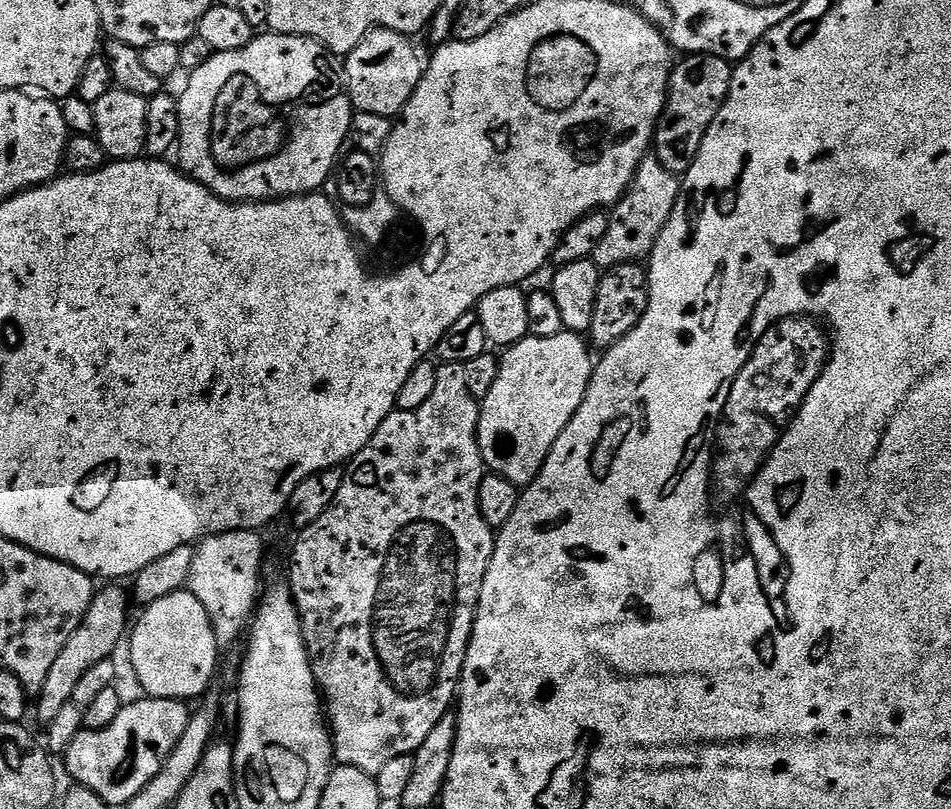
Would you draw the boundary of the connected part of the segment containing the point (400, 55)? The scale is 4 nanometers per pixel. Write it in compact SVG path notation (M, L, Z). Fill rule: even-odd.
M373 28L366 34L366 38L362 38L362 42L358 42L358 46L354 46L354 50L343 61L342 71L346 91L356 112L399 117L406 102L410 102L418 82L424 77L426 67L412 43L401 32L389 28Z

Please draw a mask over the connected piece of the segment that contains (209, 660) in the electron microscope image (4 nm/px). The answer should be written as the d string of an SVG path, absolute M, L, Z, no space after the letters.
M181 590L166 598L158 598L158 602L147 605L141 612L144 613L141 614L140 621L137 624L135 621L130 632L132 645L128 648L128 656L132 659L132 672L136 675L137 682L148 691L145 693L157 700L183 700L185 702L192 702L203 697L213 687L212 679L215 676L217 679L218 665L222 660L214 626L210 622L210 614L206 614L206 606L202 606L202 602L198 602L198 598L194 598L192 592Z

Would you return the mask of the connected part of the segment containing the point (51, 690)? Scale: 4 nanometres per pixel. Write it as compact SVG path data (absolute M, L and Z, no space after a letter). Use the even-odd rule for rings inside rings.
M104 586L97 591L96 597L92 599L90 610L86 610L86 618L82 618L82 622L78 626L78 630L74 630L74 634L70 634L70 642L66 642L66 646L60 653L58 659L54 662L54 667L50 669L50 674L46 674L46 686L42 686L42 690L38 693L37 702L34 704L34 716L41 720L41 725L48 725L54 722L54 717L62 711L62 706L72 703L72 695L78 682L87 672L94 666L98 666L98 662L103 660L111 660L117 654L116 647L120 644L120 639L125 639L126 633L130 628L130 620L128 624L128 600L130 604L130 592L124 589L124 586Z

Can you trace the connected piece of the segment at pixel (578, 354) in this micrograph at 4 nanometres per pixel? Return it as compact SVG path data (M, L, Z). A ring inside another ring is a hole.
M566 330L562 334L554 334L554 338L534 338L533 336L527 335L523 340L519 340L517 344L513 344L511 348L507 349L500 356L498 378L494 381L494 386L491 388L490 394L486 394L486 398L480 406L480 453L489 473L506 478L510 482L514 482L517 486L531 484L532 479L542 470L542 466L546 462L546 458L550 454L554 442L558 442L562 430L566 430L570 418L574 418L578 406L582 406L582 398L586 398L586 390L592 381L592 369L594 367L594 356L591 356L591 354L593 355L590 351L589 341L583 335Z

